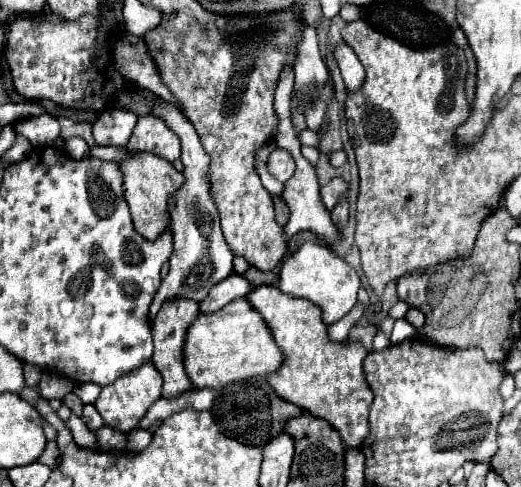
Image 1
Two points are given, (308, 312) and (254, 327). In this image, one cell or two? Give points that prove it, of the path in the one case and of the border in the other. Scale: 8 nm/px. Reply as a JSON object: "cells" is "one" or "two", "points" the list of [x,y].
{"cells":"two","points":[[246,298],[248,303],[254,308],[254,311],[257,311],[262,316],[267,328],[272,332],[274,341],[282,352],[283,361]]}

